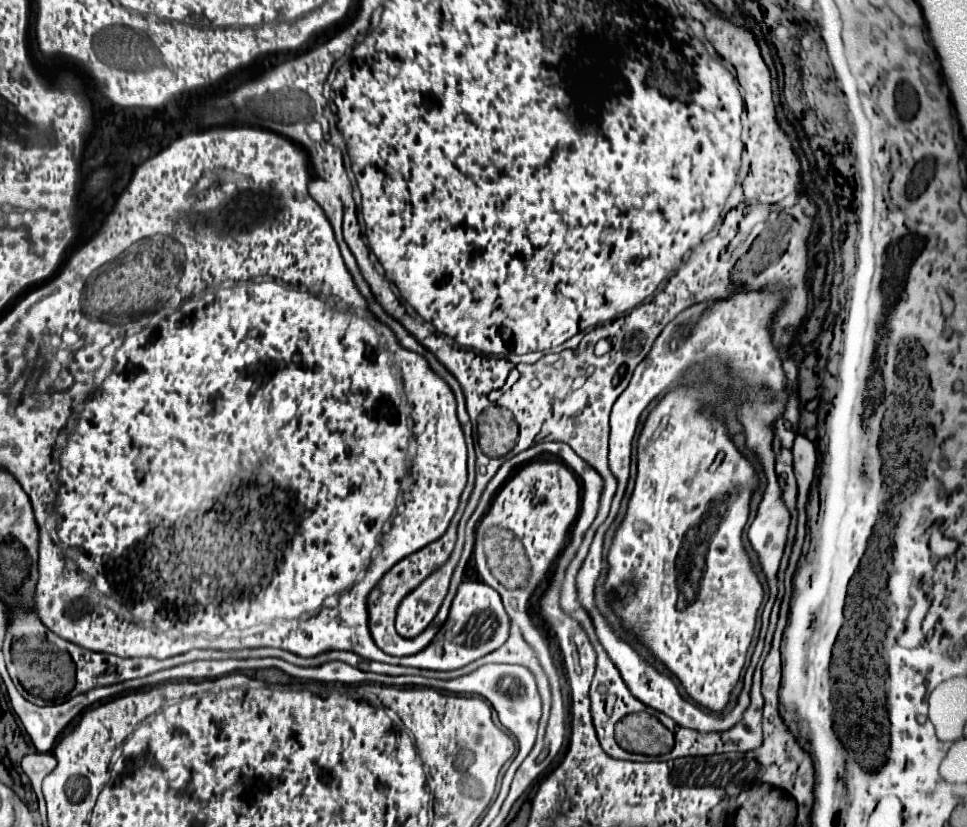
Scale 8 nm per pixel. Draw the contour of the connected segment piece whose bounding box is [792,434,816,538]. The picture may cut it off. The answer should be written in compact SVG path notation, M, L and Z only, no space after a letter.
M796 436L792 444L792 456L794 456L794 474L798 482L798 500L796 500L796 510L798 510L798 528L796 528L796 538L808 538L808 528L806 528L806 510L804 504L808 500L808 490L810 482L814 480L814 470L816 470L816 446L806 438L806 436Z

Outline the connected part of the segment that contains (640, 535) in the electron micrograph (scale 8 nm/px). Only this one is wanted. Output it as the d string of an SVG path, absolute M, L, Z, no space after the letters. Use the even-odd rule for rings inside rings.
M708 386L702 392L696 392L694 388L676 388L662 398L662 402L650 412L650 416L644 424L644 430L642 430L640 440L638 440L638 478L636 478L636 486L634 486L634 492L632 492L632 498L628 504L626 518L624 518L622 526L618 528L614 542L612 542L612 548L608 552L610 572L606 578L606 588L614 590L618 594L618 600L614 600L612 608L622 618L624 626L628 630L632 630L636 636L640 636L640 640L652 650L652 654L678 676L678 680L682 682L682 686L686 688L690 698L694 698L698 704L702 704L714 712L720 712L728 704L728 696L730 696L732 688L736 686L740 672L744 668L746 652L748 652L748 646L750 646L750 640L754 634L756 612L762 604L764 590L758 582L756 572L752 570L752 564L750 564L750 560L742 548L742 540L740 540L742 528L748 520L748 504L750 504L750 494L756 486L756 472L754 472L752 464L730 442L722 422L714 414L710 414L710 416L700 414L700 398L714 402L718 398L718 394L714 394L712 388L708 388ZM664 586L670 588L668 594L664 594Z

